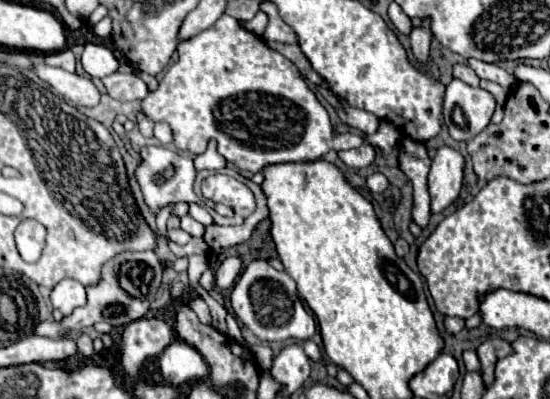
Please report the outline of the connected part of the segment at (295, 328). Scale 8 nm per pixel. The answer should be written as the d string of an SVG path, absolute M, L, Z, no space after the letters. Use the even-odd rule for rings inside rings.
M252 260L240 274L232 290L232 310L246 328L250 328L258 340L284 342L288 338L310 340L316 332L312 314L304 308L296 292L296 282L286 274L274 270L266 260Z

